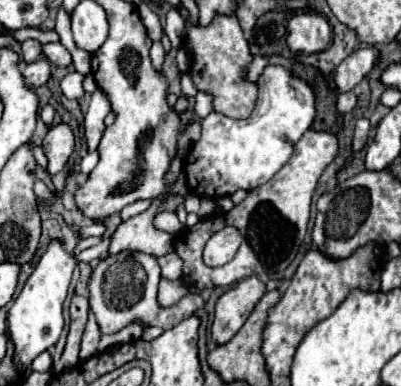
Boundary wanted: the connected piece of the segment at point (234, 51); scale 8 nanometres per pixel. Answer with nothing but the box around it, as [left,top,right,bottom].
[184,16,258,118]

